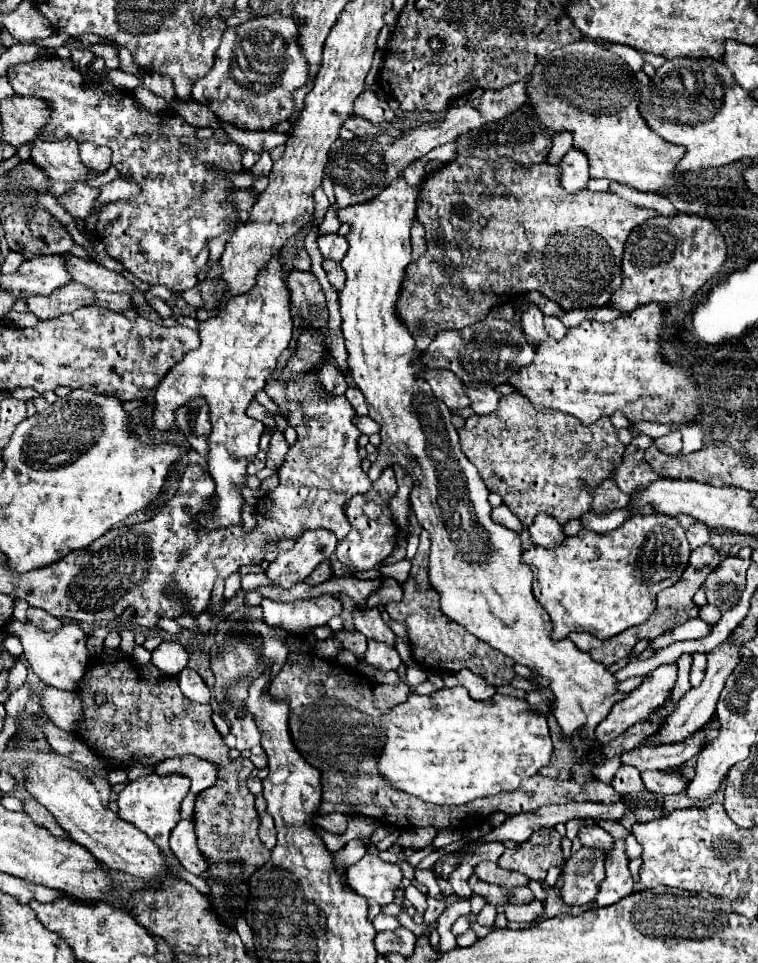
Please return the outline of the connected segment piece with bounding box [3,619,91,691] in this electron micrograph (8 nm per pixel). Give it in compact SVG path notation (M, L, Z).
M11 619L3 627L3 633L7 633L7 635L15 633L19 637L19 641L23 645L23 655L25 655L29 667L45 685L65 689L65 691L73 691L87 671L87 665L89 665L89 659L91 659L91 655L87 651L87 635L75 623L63 623L61 629L45 631L45 629L39 629L37 625L33 625L31 621Z

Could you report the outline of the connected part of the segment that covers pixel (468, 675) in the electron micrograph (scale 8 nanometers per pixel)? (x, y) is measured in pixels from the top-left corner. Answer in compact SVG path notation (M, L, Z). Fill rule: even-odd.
M461 669L459 673L455 673L455 681L459 685L463 685L469 691L469 695L477 701L485 701L497 693L495 687L491 687L483 677L471 673L469 669Z

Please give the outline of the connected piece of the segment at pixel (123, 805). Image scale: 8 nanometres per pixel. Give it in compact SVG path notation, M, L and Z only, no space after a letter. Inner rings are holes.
M151 773L147 777L139 777L137 781L127 783L127 787L119 793L119 817L127 823L133 823L143 833L147 833L165 853L167 863L175 871L175 875L185 879L201 894L210 898L212 893L208 884L202 878L185 871L169 847L169 835L175 829L175 825L179 823L179 805L183 801L183 797L189 793L189 785L191 785L191 781L183 775L159 777L159 775Z

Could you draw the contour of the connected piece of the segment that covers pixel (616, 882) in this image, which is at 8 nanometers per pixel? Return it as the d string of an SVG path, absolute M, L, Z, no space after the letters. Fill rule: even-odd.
M617 839L611 849L611 857L605 859L607 879L597 893L597 905L607 907L633 893L633 877L629 873L629 859L625 855L625 839Z

